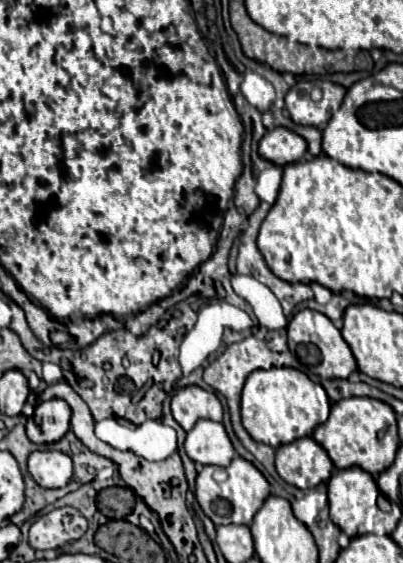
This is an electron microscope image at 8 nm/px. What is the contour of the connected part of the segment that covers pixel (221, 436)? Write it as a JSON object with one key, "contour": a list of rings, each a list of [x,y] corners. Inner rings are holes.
{"contour":[[[209,419],[197,421],[197,425],[187,433],[185,451],[195,463],[217,467],[227,467],[235,455],[223,423]]]}

